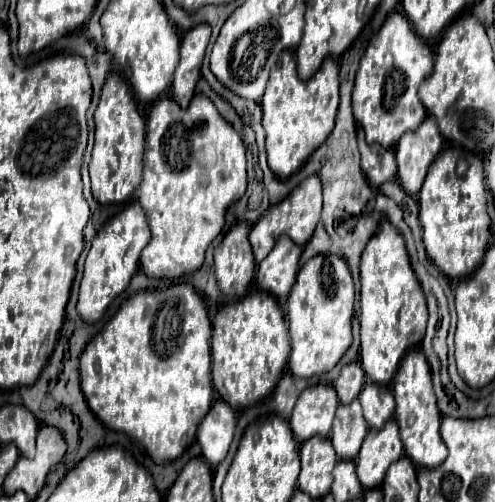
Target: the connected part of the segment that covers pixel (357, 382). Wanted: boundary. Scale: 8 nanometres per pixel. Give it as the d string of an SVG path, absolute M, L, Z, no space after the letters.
M360 362L344 366L336 384L334 384L334 388L338 392L338 398L340 398L340 404L348 404L354 398L358 398L364 384L366 384L366 376L364 376L364 370L362 370Z

